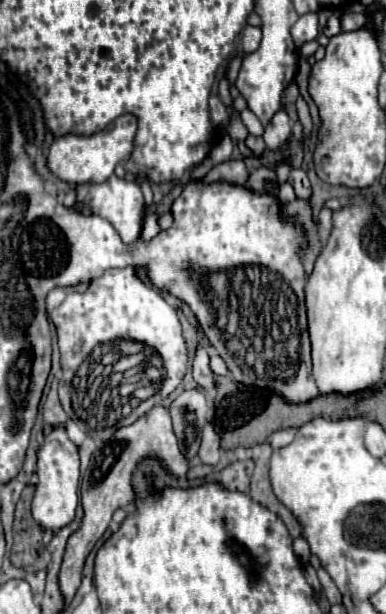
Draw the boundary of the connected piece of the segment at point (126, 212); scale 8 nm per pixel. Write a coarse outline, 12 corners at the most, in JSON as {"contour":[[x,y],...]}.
{"contour":[[118,176],[76,186],[76,200],[138,240],[144,198]]}

